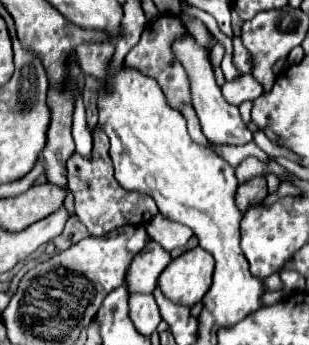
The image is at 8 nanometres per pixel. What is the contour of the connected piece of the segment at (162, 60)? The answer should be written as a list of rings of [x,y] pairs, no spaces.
[[[153,20],[153,22],[149,22],[147,28],[142,32],[139,44],[133,46],[133,50],[125,56],[125,64],[129,64],[129,66],[137,68],[139,72],[155,78],[159,82],[159,86],[163,88],[163,92],[167,96],[167,102],[185,116],[191,138],[197,144],[209,144],[209,140],[205,140],[205,134],[201,132],[197,114],[195,114],[191,98],[189,98],[189,82],[187,82],[187,76],[185,76],[185,70],[181,68],[181,64],[171,54],[171,40],[175,36],[179,36],[181,32],[183,32],[183,28],[181,28],[181,24],[177,20]]]

